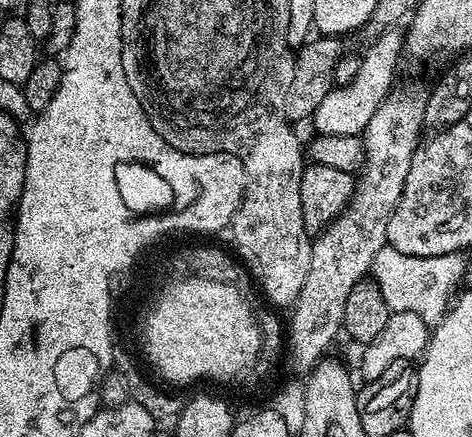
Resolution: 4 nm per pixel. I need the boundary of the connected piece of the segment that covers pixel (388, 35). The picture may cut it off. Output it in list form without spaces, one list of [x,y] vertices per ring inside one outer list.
[[[399,27],[388,28],[368,46],[365,54],[362,54],[358,72],[353,81],[342,86],[334,86],[326,98],[322,98],[322,103],[318,105],[318,110],[310,117],[310,124],[316,127],[315,131],[322,136],[330,134],[346,134],[347,136],[360,136],[367,128],[367,123],[373,117],[374,112],[378,110],[380,103],[387,98],[389,92],[394,88],[394,76],[396,67],[400,64],[400,56],[405,55],[404,51],[404,32]]]

